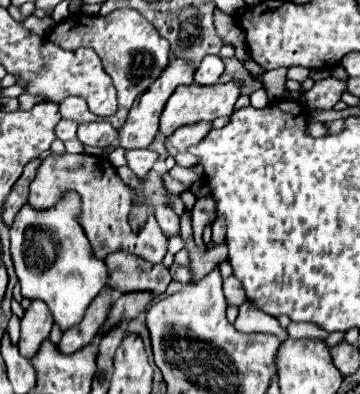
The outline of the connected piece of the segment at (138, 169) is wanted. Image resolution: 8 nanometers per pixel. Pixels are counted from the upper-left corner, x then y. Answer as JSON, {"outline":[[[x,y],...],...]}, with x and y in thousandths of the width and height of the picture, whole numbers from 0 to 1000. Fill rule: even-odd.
{"outline":[[[358,381],[353,391],[347,391],[347,401],[353,401],[353,421],[386,447],[386,452],[403,452],[408,447],[408,437],[425,426],[425,416],[431,416],[431,406],[436,406],[436,386],[425,386],[425,381]]]}

